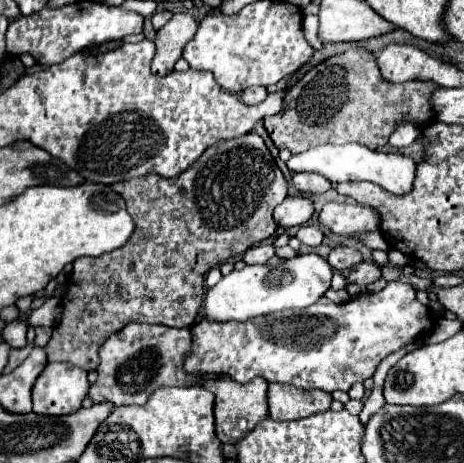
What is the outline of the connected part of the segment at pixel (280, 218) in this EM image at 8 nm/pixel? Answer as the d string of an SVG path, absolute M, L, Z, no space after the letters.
M287 197L283 203L275 207L275 223L283 229L293 229L299 225L305 225L313 217L313 201L309 197Z

